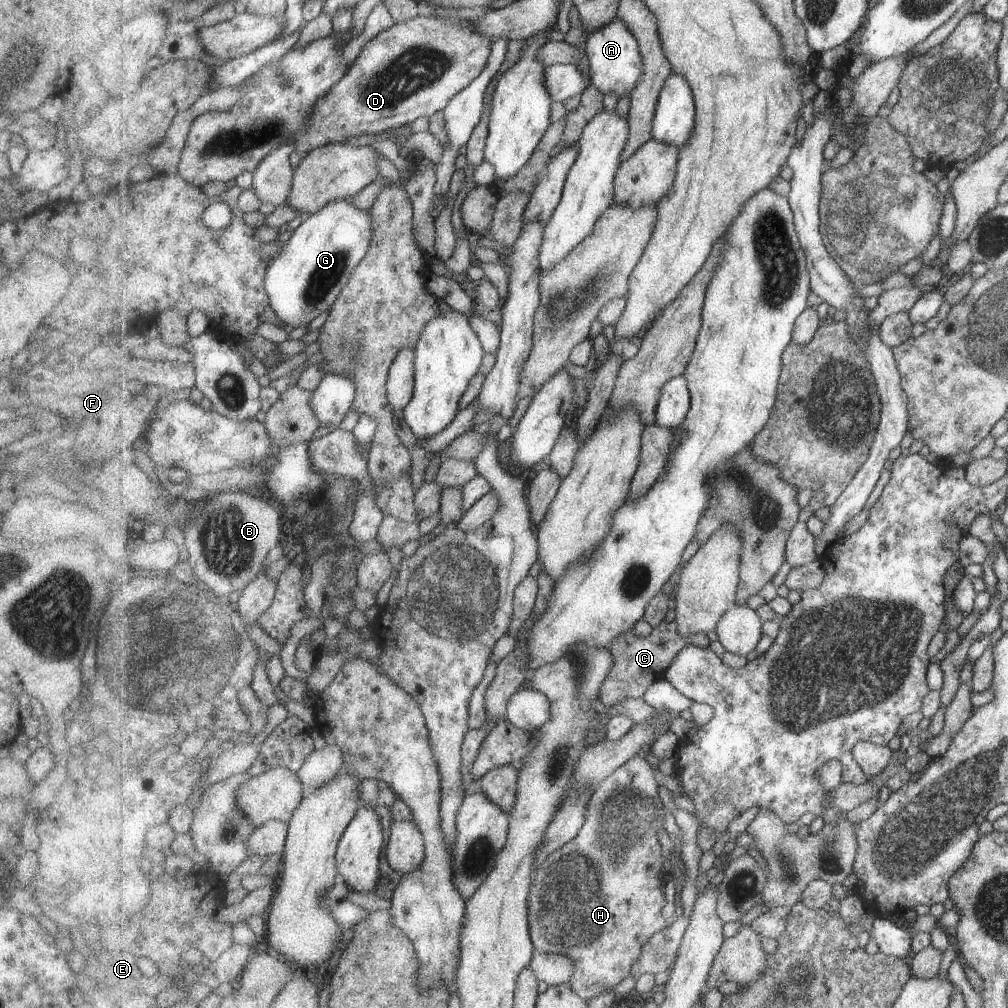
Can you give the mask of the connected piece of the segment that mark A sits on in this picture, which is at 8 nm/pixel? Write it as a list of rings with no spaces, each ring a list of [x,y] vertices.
[[[617,18],[611,24],[589,33],[587,37],[585,50],[590,61],[589,76],[592,84],[604,95],[631,95],[641,81],[644,70],[642,52],[634,33],[623,20]]]

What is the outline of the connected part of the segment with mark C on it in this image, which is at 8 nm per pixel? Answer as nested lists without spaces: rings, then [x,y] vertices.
[[[675,620],[663,621],[644,638],[633,634],[633,631],[621,634],[609,648],[614,656],[614,664],[601,686],[600,702],[608,709],[627,698],[643,699],[651,684],[663,677],[675,657],[685,646],[691,645],[691,642],[693,636],[681,636]]]

